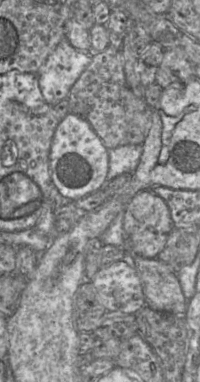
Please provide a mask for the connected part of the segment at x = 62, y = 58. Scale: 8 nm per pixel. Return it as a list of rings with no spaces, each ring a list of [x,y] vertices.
[[[67,38],[59,42],[37,73],[46,103],[55,105],[68,97],[71,87],[91,62],[93,53],[76,49]]]

